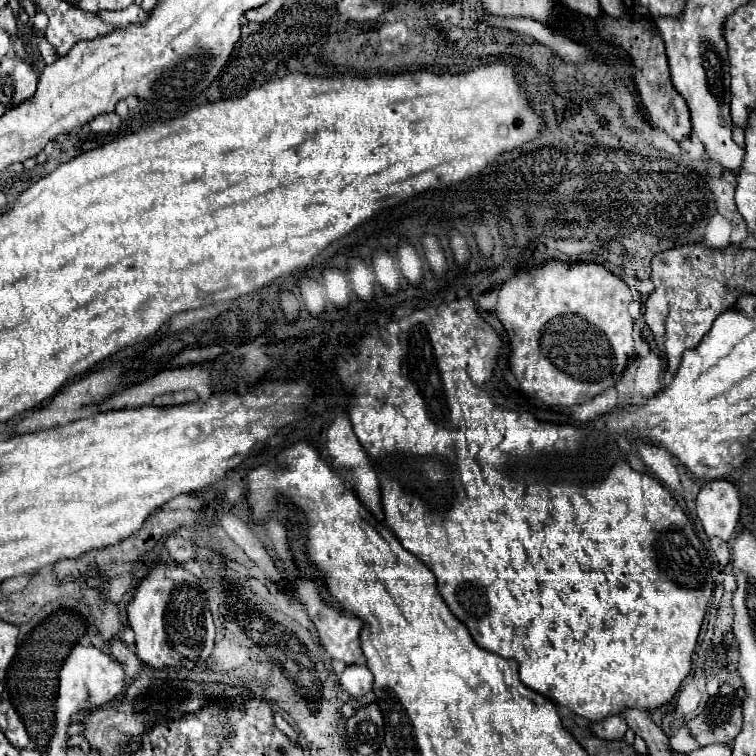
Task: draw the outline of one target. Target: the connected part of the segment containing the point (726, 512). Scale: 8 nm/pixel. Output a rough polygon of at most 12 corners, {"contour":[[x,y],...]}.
{"contour":[[726,479],[708,481],[696,497],[708,537],[732,539],[740,497]]}

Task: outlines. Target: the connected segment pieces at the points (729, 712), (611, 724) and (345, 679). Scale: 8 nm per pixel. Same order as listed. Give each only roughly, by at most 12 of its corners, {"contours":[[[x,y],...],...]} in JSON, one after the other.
{"contours":[[[730,685],[688,721],[698,745],[730,743],[742,725]],[[622,715],[590,723],[600,739],[622,739],[628,729]],[[366,665],[342,671],[340,685],[352,697],[372,689],[374,677]]]}

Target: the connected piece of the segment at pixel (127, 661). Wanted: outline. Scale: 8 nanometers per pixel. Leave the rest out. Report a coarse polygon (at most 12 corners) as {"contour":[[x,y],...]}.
{"contour":[[110,639],[114,659],[128,677],[140,669],[140,661],[126,643]]}

